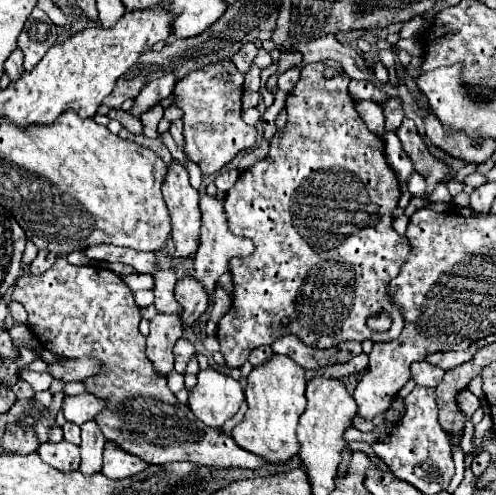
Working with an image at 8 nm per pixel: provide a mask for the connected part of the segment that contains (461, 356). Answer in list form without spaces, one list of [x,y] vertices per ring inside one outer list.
[[[438,351],[438,353],[432,353],[426,357],[426,361],[430,361],[432,365],[438,365],[442,369],[452,369],[452,367],[458,367],[462,365],[464,361],[470,361],[472,353],[468,351]]]

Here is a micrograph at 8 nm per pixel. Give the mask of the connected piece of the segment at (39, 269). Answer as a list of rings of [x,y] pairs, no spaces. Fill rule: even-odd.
[[[48,249],[38,251],[36,259],[30,263],[30,273],[44,273],[48,267],[52,267],[54,259],[56,259],[56,255],[52,251],[48,251]]]

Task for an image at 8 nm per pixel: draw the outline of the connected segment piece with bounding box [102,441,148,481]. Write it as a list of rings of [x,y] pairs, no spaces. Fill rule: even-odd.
[[[106,441],[104,447],[104,465],[102,465],[102,473],[108,479],[124,479],[124,477],[132,477],[138,471],[146,469],[148,463],[142,461],[140,457],[134,457],[132,453],[126,453],[124,449],[118,449],[118,445],[114,445],[114,441]]]

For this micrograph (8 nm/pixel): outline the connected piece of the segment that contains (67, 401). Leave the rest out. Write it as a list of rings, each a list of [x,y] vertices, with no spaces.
[[[86,393],[86,395],[76,395],[76,397],[64,397],[62,411],[68,421],[82,425],[84,421],[98,417],[98,413],[106,411],[106,407],[108,407],[108,401],[102,401],[96,395]]]

